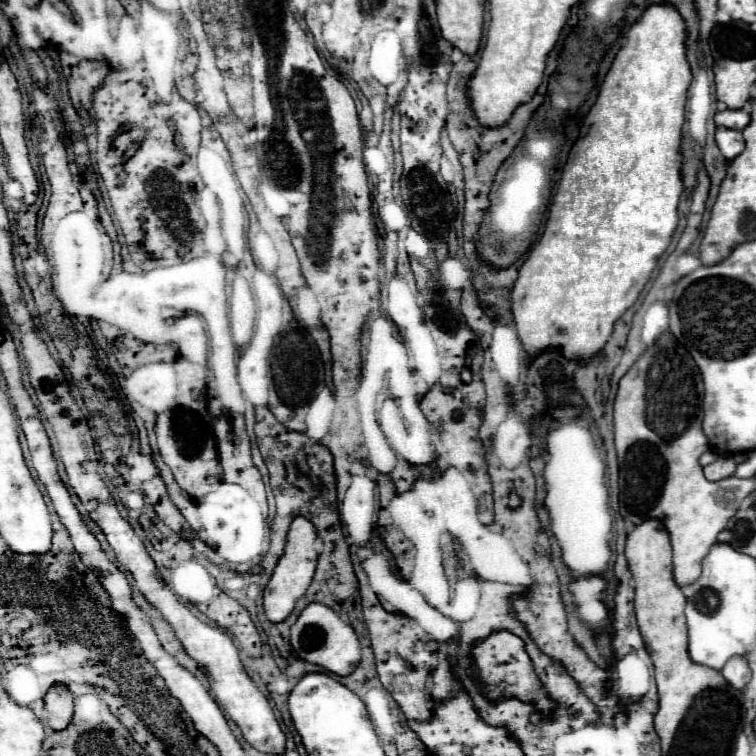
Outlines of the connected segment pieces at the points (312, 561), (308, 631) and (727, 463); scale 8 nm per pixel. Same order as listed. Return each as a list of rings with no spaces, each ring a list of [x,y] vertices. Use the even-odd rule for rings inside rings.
[[[296,517],[290,525],[290,531],[286,535],[286,549],[282,553],[282,557],[278,559],[278,565],[274,567],[274,573],[264,589],[264,613],[272,623],[280,623],[284,621],[292,609],[298,597],[302,597],[314,577],[314,569],[316,569],[316,561],[318,561],[318,553],[314,549],[314,541],[316,541],[316,527],[306,519],[306,517]]]
[[[310,603],[300,613],[298,621],[292,625],[290,643],[300,659],[314,663],[314,665],[322,665],[324,669],[340,677],[350,675],[360,663],[360,643],[358,643],[354,629],[348,623],[344,623],[338,613],[334,613],[330,607],[322,603]]]
[[[730,455],[718,457],[718,461],[704,467],[704,475],[708,481],[720,481],[724,477],[730,477],[734,473],[734,459]]]

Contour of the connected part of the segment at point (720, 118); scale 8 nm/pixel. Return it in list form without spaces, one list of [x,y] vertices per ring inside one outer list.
[[[726,109],[726,111],[720,111],[720,113],[714,115],[714,123],[722,125],[722,127],[728,127],[728,129],[738,129],[740,131],[750,123],[750,115],[744,109],[738,109],[738,111]]]

